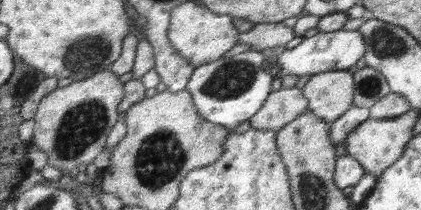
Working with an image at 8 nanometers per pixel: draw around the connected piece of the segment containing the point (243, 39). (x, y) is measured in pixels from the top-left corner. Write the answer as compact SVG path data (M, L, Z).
M283 22L254 24L253 29L239 35L238 44L250 45L251 50L263 51L283 47L295 39L295 26L287 27Z

